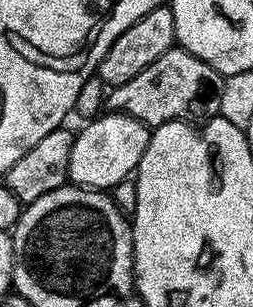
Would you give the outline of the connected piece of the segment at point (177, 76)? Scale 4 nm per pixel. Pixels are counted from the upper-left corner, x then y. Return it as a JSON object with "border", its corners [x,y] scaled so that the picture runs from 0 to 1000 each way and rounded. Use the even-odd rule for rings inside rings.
{"border":[[[696,150],[636,176],[621,202],[589,202],[589,215],[573,215],[557,241],[510,254],[510,267],[451,277],[419,303],[415,339],[435,362],[542,384],[609,423],[688,391],[755,397],[775,388],[767,378],[862,378],[885,257],[877,241],[842,228],[842,215]]]}

